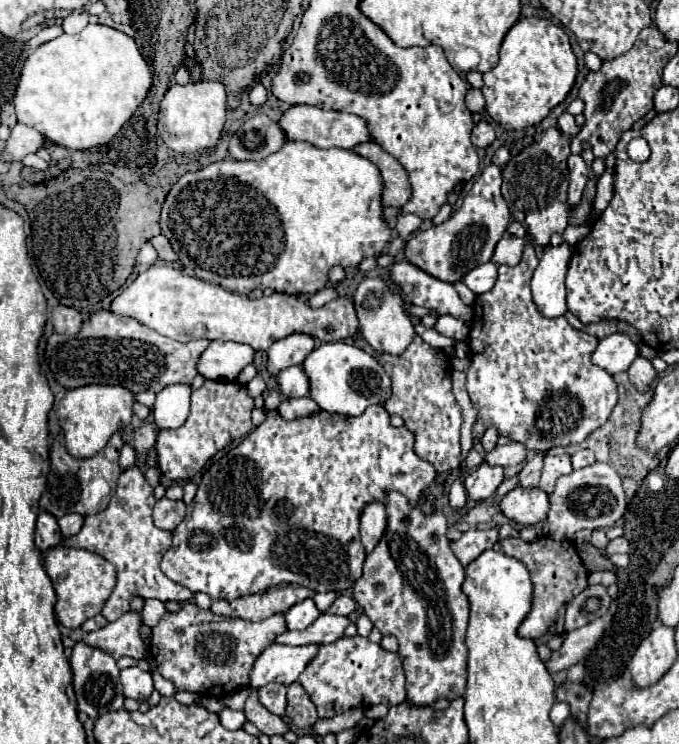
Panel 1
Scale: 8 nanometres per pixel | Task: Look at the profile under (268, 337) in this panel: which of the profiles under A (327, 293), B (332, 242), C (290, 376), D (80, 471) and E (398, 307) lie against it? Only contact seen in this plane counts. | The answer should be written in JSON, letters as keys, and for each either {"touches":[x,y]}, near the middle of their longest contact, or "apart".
{"A":{"touches":[319,307]},"B":{"touches":[214,283]},"C":"apart","D":"apart","E":{"touches":[357,318]}}

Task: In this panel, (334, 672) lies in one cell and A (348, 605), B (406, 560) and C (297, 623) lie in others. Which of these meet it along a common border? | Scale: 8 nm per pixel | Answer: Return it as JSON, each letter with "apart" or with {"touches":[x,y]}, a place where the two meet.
{"A":"apart","B":{"touches":[404,675]},"C":"apart"}

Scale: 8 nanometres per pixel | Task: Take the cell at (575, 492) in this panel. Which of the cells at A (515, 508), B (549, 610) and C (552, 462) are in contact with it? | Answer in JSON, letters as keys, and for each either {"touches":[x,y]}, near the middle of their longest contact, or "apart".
{"A":{"touches":[548,510]},"B":{"touches":[556,539]},"C":{"touches":[557,479]}}

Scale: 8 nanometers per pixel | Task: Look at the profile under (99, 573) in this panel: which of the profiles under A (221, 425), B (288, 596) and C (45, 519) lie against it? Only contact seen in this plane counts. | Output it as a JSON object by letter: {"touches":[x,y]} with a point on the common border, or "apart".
{"A":"apart","B":"apart","C":{"touches":[52,547]}}

